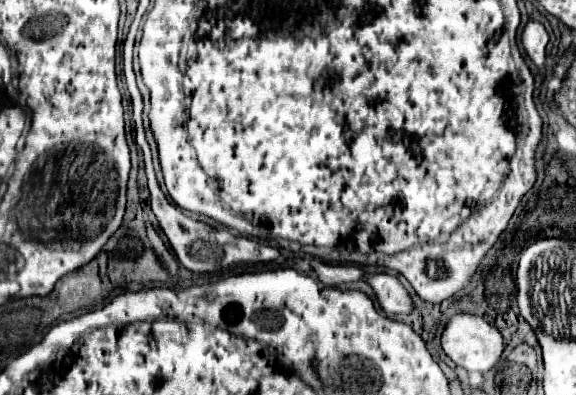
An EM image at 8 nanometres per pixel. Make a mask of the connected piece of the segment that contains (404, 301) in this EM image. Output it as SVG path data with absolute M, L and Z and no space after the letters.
M374 274L364 276L368 286L374 290L380 308L392 316L392 314L408 314L412 310L412 300L406 294L404 286L398 282L398 278L388 274Z

